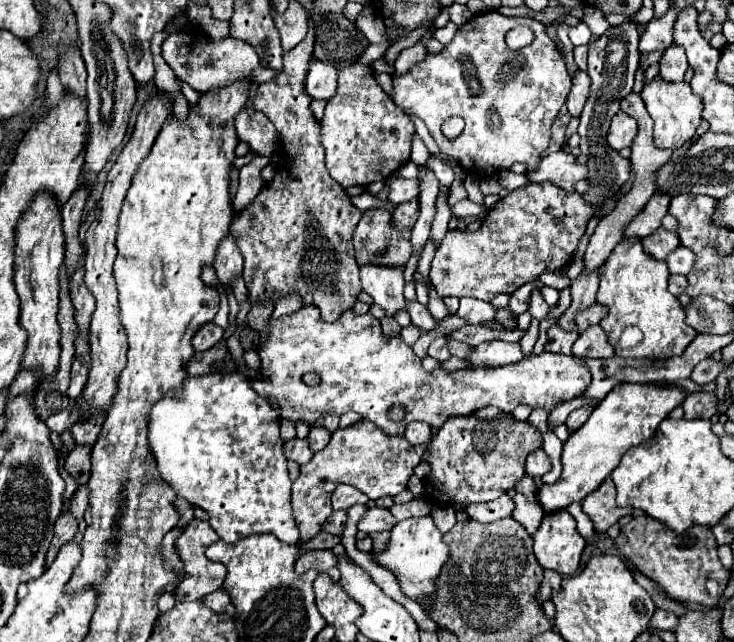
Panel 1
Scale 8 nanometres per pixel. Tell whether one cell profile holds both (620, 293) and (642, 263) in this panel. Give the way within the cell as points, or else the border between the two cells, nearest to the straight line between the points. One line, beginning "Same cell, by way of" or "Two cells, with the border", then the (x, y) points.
Same cell, by way of (634, 264)

